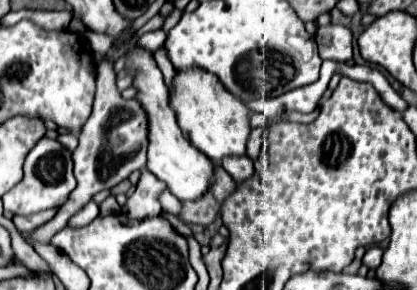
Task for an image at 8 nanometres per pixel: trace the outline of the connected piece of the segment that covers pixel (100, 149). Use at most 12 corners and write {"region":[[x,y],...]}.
{"region":[[98,64],[92,116],[72,152],[76,190],[38,242],[94,194],[146,166],[148,114]]}

